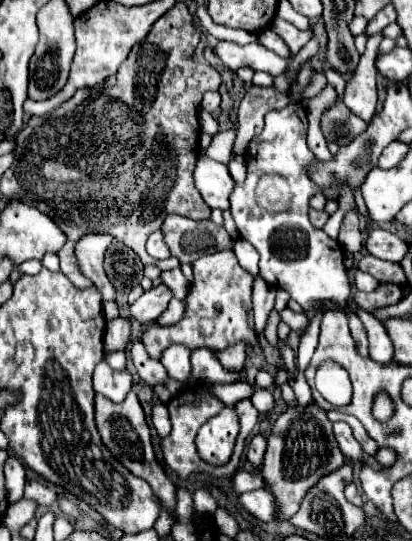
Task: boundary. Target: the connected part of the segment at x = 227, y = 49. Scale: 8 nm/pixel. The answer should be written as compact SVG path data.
M218 42L214 52L222 60L222 64L232 68L232 70L248 66L252 70L266 72L266 74L270 74L274 78L280 76L288 66L288 60L280 58L278 54L274 54L272 50L264 48L258 42L244 44L244 46L240 46L236 42Z

